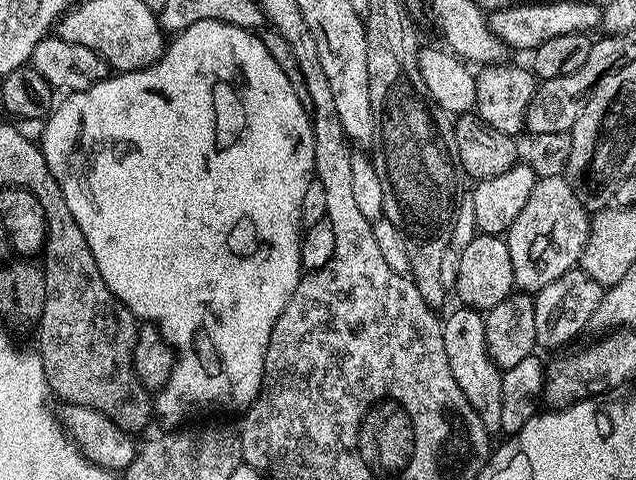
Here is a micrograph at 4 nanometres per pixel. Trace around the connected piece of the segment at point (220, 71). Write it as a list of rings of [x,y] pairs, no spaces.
[[[198,20],[198,24],[194,24],[190,30],[181,30],[167,43],[164,54],[152,66],[148,66],[143,70],[113,73],[111,76],[102,79],[98,84],[94,84],[90,89],[79,90],[77,94],[68,94],[65,99],[61,106],[59,103],[47,115],[44,124],[44,135],[41,136],[38,145],[46,156],[46,164],[50,166],[50,172],[54,172],[54,180],[58,180],[58,188],[62,188],[62,196],[66,196],[66,204],[72,215],[74,215],[74,220],[78,220],[78,228],[82,228],[82,236],[86,236],[86,244],[90,244],[90,252],[94,252],[94,260],[98,264],[98,272],[102,272],[102,280],[106,280],[110,292],[114,292],[114,296],[118,296],[118,300],[122,300],[122,304],[126,304],[126,308],[130,308],[130,312],[135,314],[137,319],[159,328],[160,335],[170,343],[176,352],[176,367],[170,372],[170,380],[166,380],[166,384],[154,398],[155,417],[157,419],[161,418],[164,422],[180,422],[183,418],[198,413],[199,410],[225,410],[228,414],[234,413],[235,410],[240,410],[239,412],[247,411],[260,391],[262,376],[264,375],[266,348],[270,344],[270,332],[274,332],[274,324],[278,320],[278,316],[282,316],[282,308],[286,308],[290,296],[294,296],[294,288],[298,288],[302,277],[300,264],[300,240],[302,237],[300,209],[302,208],[302,195],[306,193],[306,188],[314,180],[316,161],[314,160],[312,116],[301,91],[295,90],[293,84],[287,82],[286,73],[280,70],[278,62],[274,60],[274,57],[265,53],[259,33],[253,33],[250,30],[238,30],[230,24],[218,20]]]

